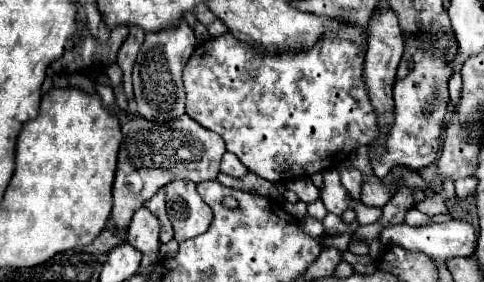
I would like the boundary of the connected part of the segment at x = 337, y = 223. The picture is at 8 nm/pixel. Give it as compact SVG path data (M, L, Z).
M327 213L327 217L323 219L323 227L325 227L325 231L329 233L329 231L335 231L337 235L343 235L343 233L347 233L349 229L351 229L351 225L349 223L345 223L339 215L335 215L335 213Z

